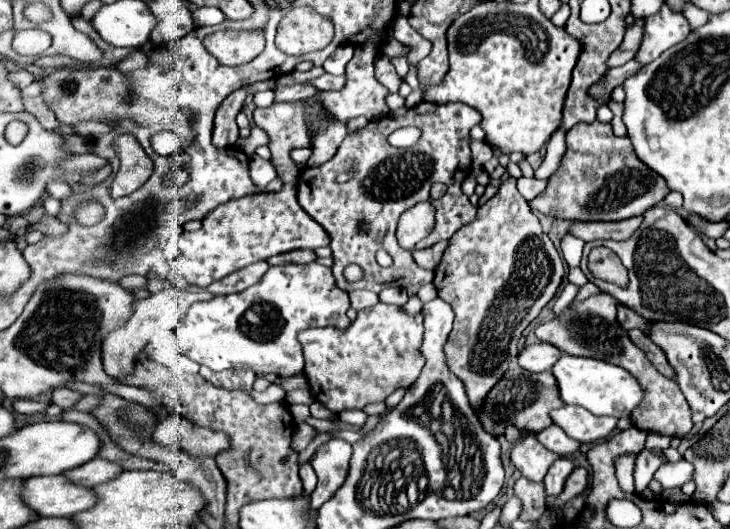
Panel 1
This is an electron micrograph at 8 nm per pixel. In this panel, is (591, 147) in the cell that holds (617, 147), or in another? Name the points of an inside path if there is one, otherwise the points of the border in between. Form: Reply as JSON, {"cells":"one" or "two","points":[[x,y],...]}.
{"cells":"one","points":[[604,147]]}

